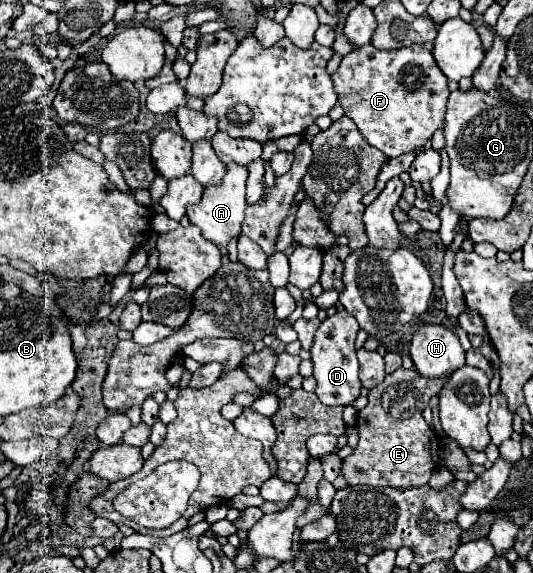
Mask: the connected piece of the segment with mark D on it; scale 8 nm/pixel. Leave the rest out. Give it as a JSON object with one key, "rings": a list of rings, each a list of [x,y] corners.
{"rings":[[[347,310],[329,314],[315,332],[313,346],[311,346],[313,378],[317,380],[315,394],[325,406],[347,406],[353,404],[353,400],[361,394],[359,362],[355,356],[357,332],[359,332],[359,324]]]}

